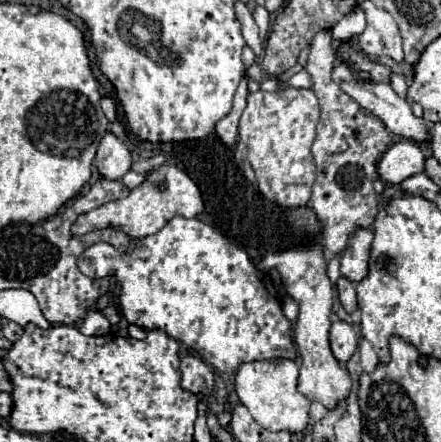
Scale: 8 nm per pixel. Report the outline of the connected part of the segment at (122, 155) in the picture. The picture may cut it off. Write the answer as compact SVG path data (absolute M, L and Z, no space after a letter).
M108 132L100 142L94 164L100 174L106 176L106 180L120 180L130 170L132 156L124 142L120 142L112 132Z

